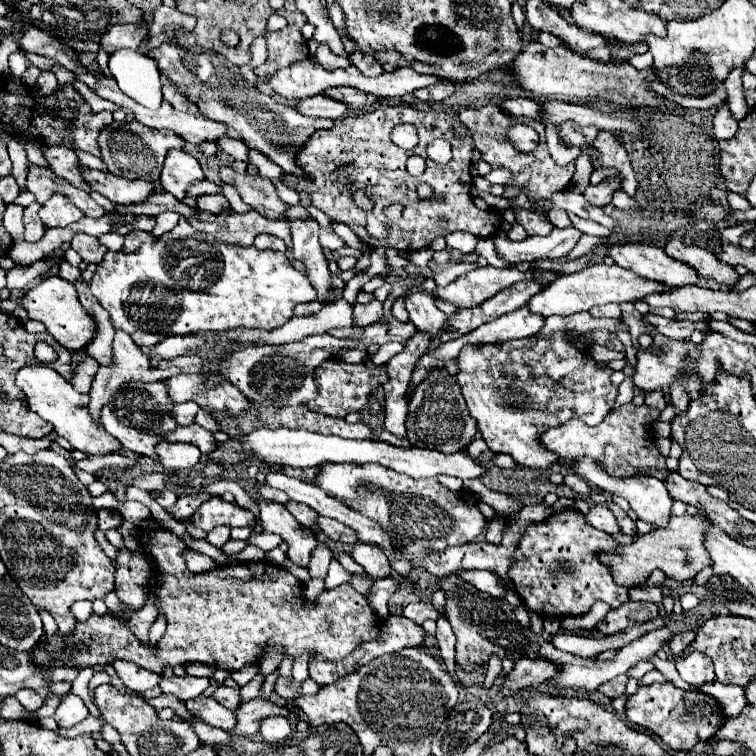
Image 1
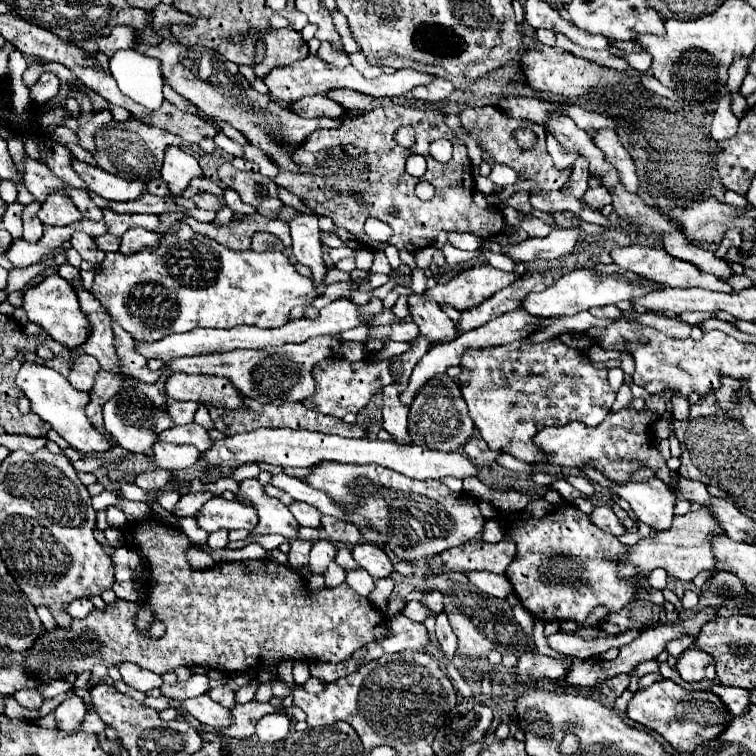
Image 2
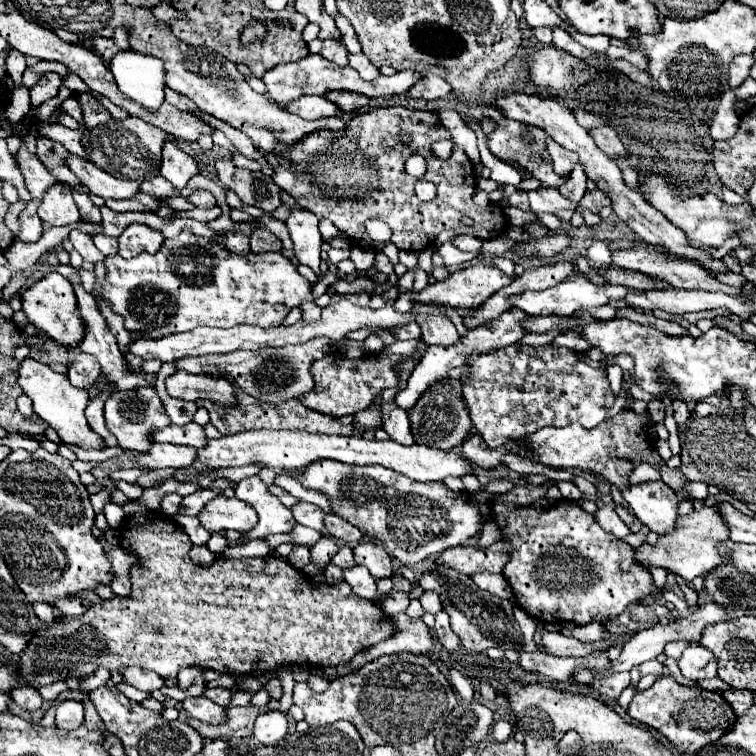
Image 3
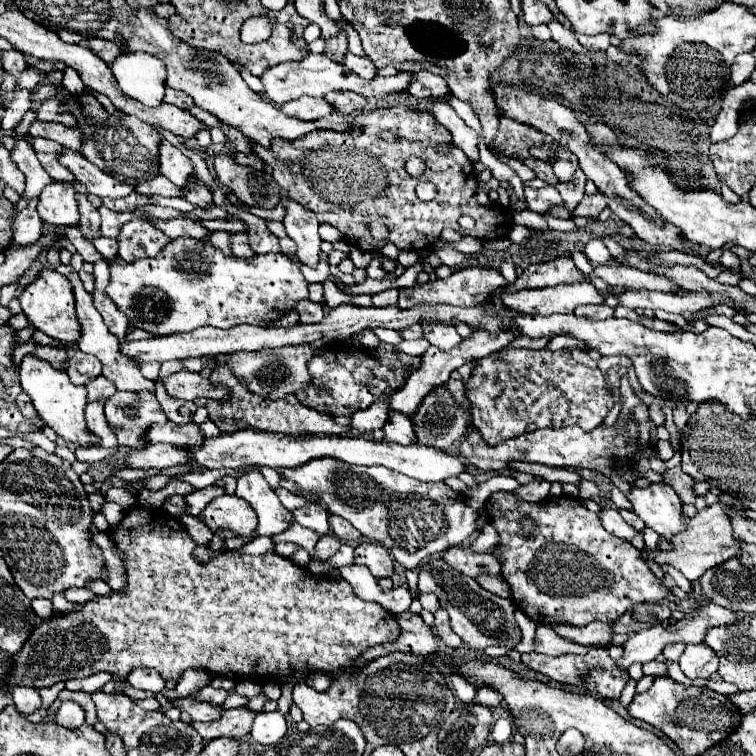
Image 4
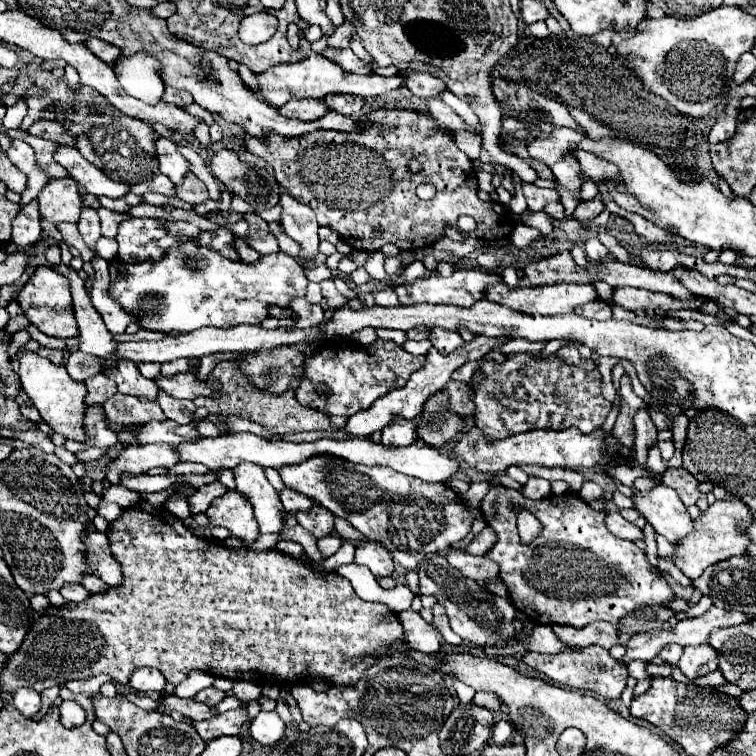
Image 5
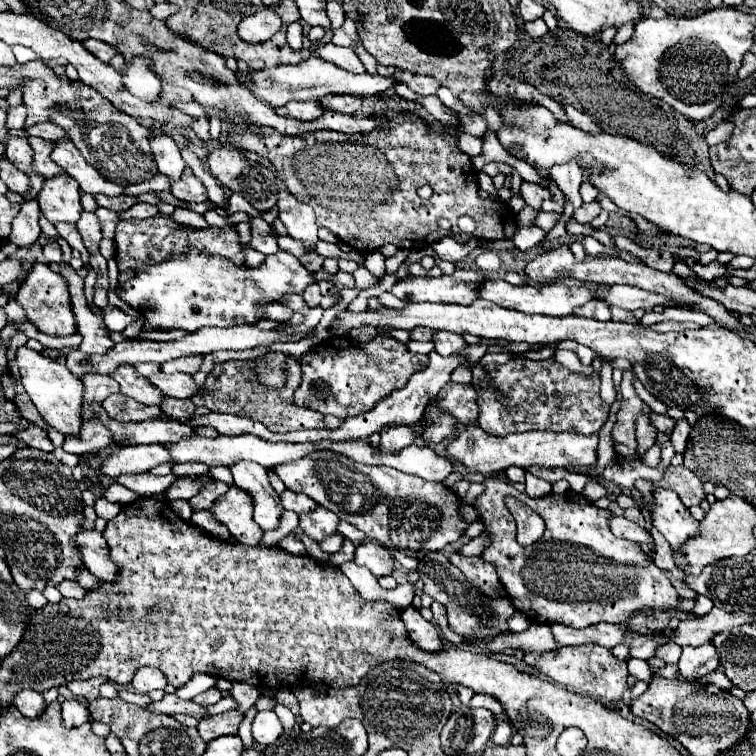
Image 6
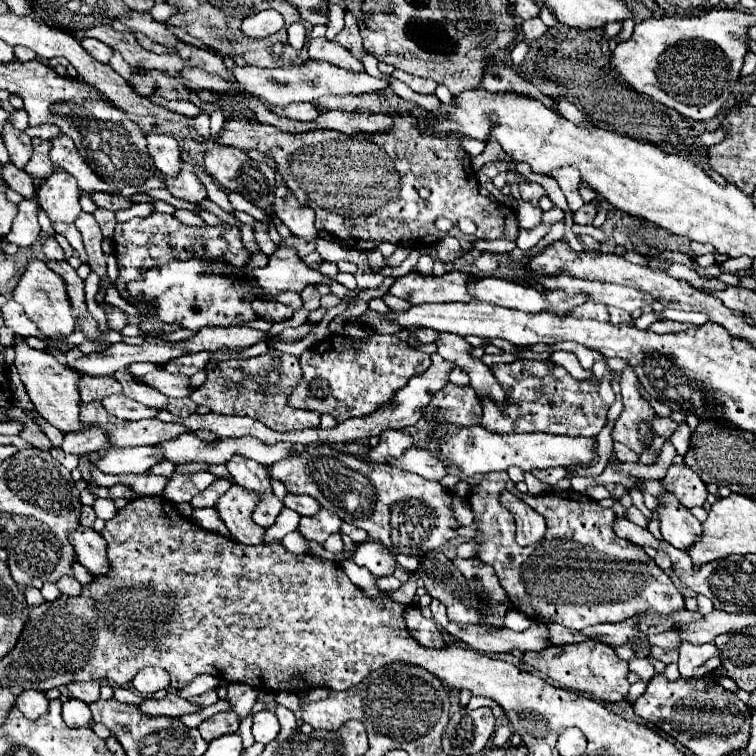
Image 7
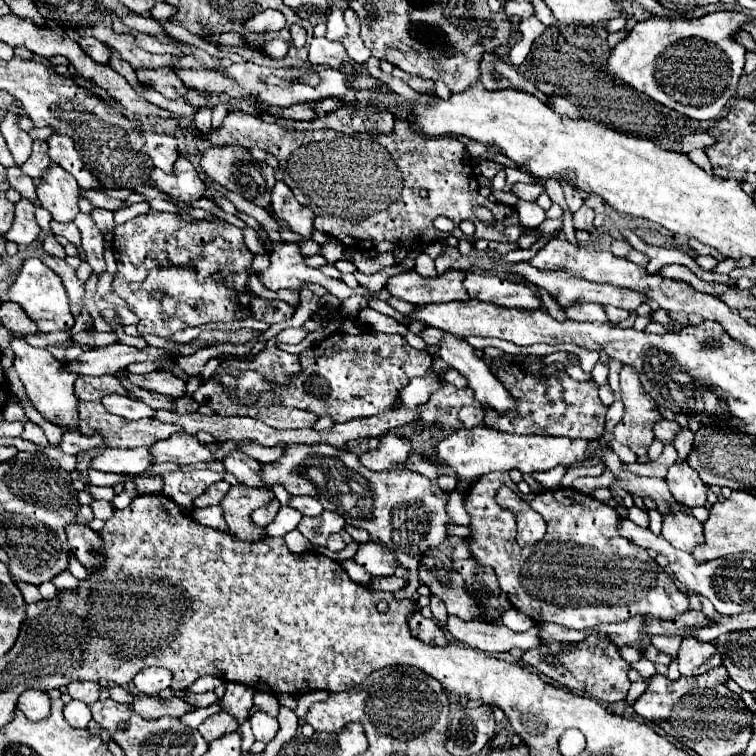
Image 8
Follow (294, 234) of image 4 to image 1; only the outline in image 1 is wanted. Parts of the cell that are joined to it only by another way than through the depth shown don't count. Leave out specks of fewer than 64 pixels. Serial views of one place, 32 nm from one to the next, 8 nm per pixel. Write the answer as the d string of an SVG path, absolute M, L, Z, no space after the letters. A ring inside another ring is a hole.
M314 218L292 220L290 228L294 258L306 266L308 278L318 290L318 300L326 300L330 288L330 270L324 258L324 250L318 242L318 222Z

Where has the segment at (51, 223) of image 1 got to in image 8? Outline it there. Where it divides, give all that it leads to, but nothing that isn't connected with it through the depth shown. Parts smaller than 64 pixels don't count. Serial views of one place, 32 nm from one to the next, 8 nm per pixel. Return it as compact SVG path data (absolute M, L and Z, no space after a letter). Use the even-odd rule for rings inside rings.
M50 164L36 186L40 206L44 206L56 222L72 222L78 214L80 188L76 180L60 166Z

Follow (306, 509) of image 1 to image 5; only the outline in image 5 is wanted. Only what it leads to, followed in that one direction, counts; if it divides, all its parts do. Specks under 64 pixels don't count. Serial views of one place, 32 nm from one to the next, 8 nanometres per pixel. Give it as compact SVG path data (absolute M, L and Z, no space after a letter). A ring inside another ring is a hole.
M316 504L310 512L296 512L296 518L298 518L298 524L306 528L316 540L335 533L334 518L336 516L320 504Z

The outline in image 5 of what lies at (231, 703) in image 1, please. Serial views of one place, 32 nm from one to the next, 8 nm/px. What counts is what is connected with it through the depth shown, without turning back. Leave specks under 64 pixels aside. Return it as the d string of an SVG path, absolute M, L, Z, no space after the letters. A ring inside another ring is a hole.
M214 686L202 690L202 692L198 692L198 694L194 696L196 702L202 702L202 704L206 704L206 706L214 706L214 704L218 704L222 698L224 698L224 692L222 692L222 690L216 690Z

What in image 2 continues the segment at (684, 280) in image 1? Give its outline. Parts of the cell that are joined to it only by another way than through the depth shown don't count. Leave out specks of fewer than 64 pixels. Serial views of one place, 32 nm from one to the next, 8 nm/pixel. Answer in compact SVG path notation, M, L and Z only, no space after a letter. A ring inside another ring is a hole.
M634 244L634 246L628 246L628 248L614 248L612 256L614 256L614 264L618 264L620 268L630 270L630 272L634 272L638 276L644 276L648 280L654 280L654 282L664 284L664 286L670 286L670 288L706 288L706 290L722 290L722 292L730 292L730 294L734 292L726 282L718 280L712 274L700 272L700 268L696 268L690 262L676 260L676 258L668 256L662 248Z

